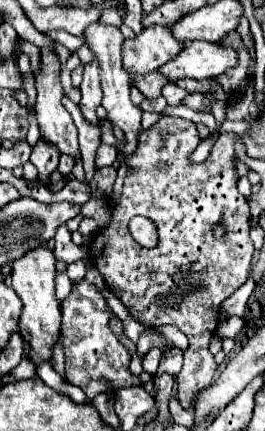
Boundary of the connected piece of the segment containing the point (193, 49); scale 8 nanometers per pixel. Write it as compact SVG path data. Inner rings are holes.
M194 40L190 42L174 60L166 62L162 68L158 68L162 74L166 74L170 80L176 78L218 78L232 66L236 66L238 58L236 52L228 46L222 46L220 42L204 42Z

